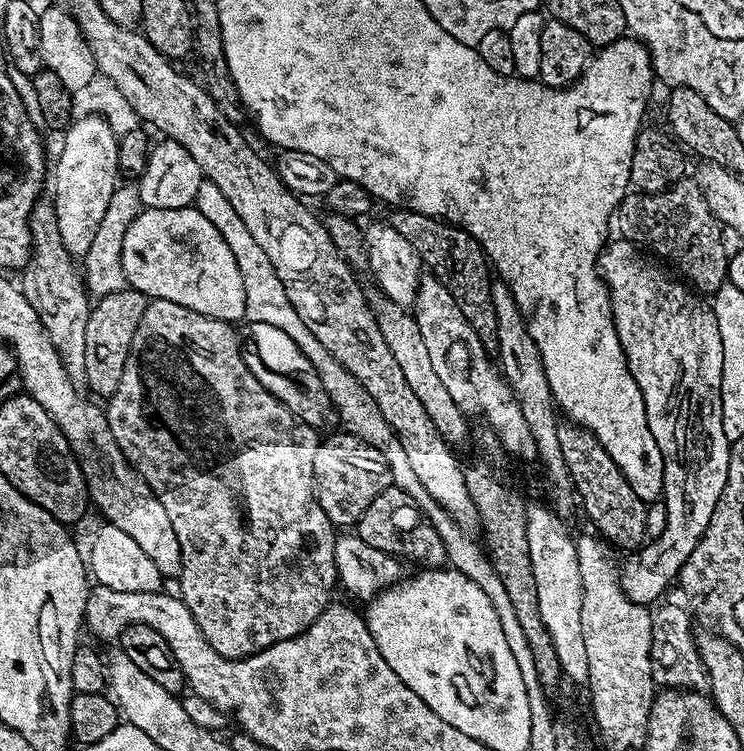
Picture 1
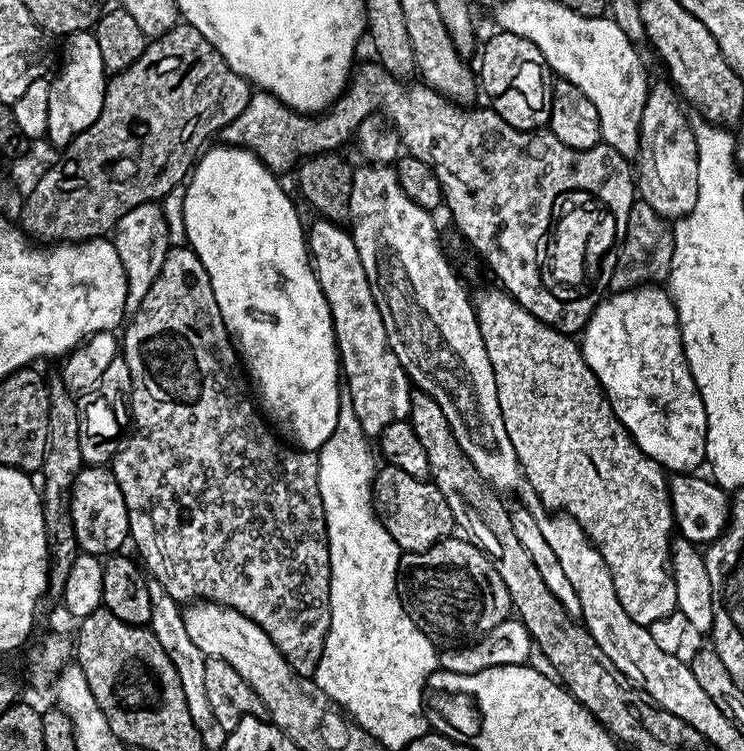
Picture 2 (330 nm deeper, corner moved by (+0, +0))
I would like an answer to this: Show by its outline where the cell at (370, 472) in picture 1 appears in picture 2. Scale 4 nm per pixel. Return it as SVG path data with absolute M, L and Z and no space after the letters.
M384 466L372 482L372 504L382 526L390 530L390 538L398 542L404 552L422 552L454 532L450 506L436 485L427 479L412 477L405 470Z

